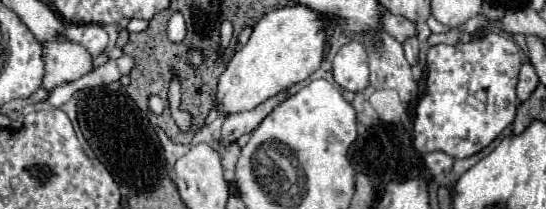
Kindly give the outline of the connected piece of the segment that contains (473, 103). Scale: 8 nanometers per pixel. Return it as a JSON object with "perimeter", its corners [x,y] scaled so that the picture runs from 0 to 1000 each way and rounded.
{"perimeter":[[[903,153],[855,211],[793,220],[782,249],[782,440],[760,507],[756,689],[764,727],[778,746],[811,718],[830,756],[855,756],[896,699],[943,565],[951,316],[947,211]]]}

